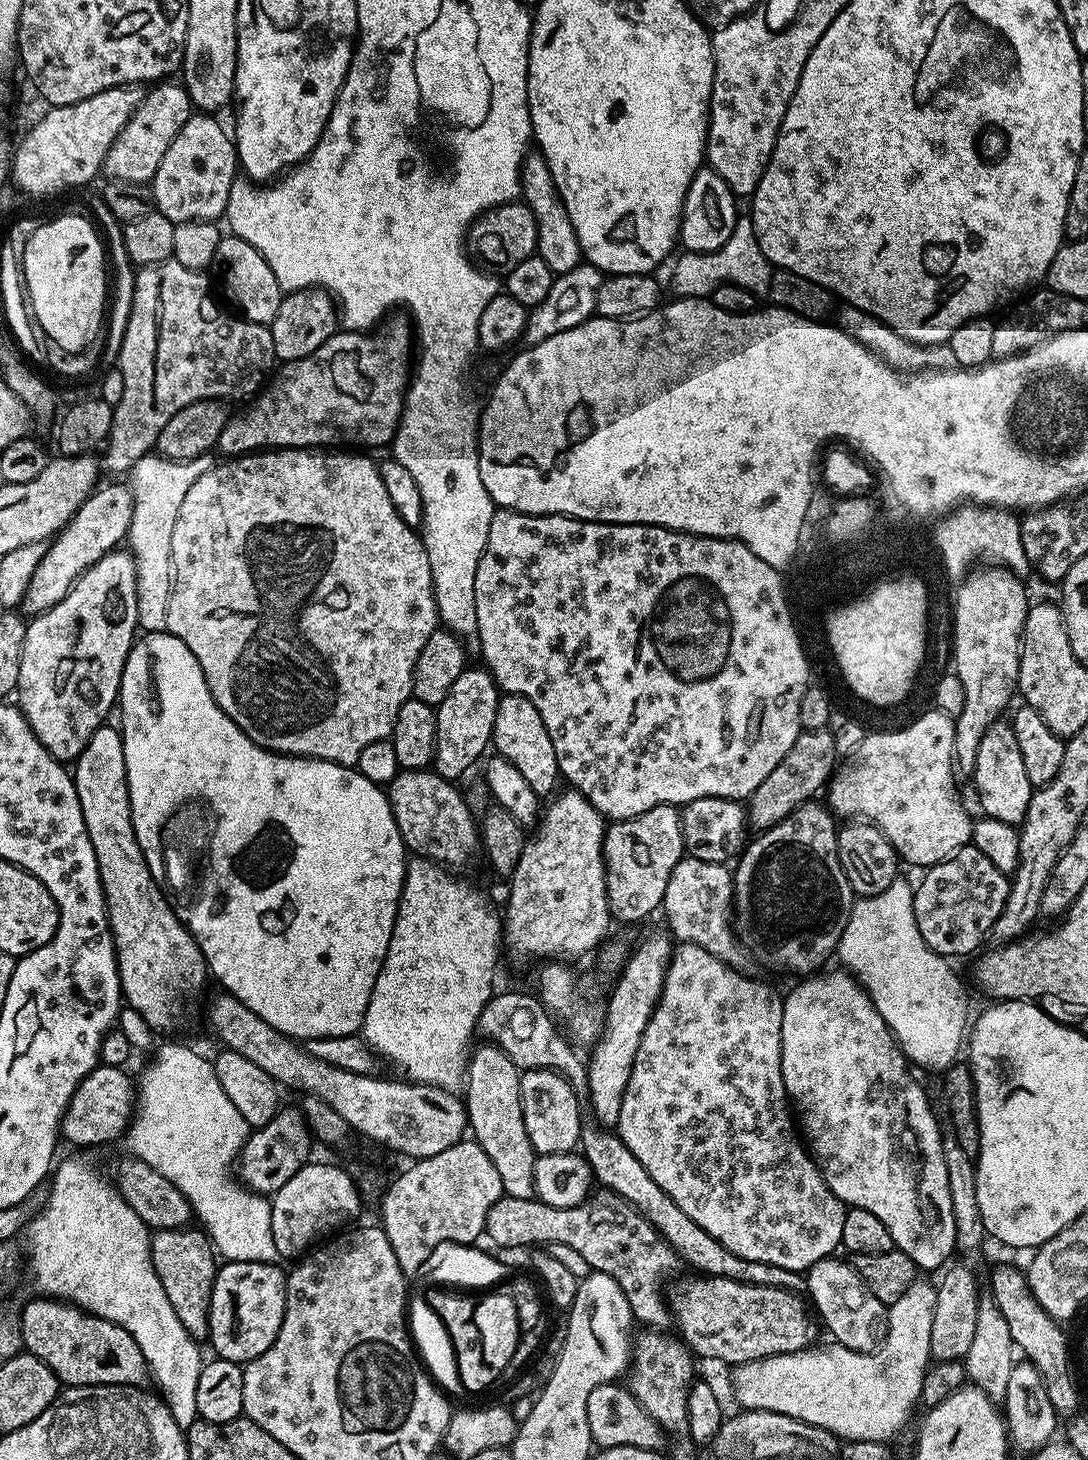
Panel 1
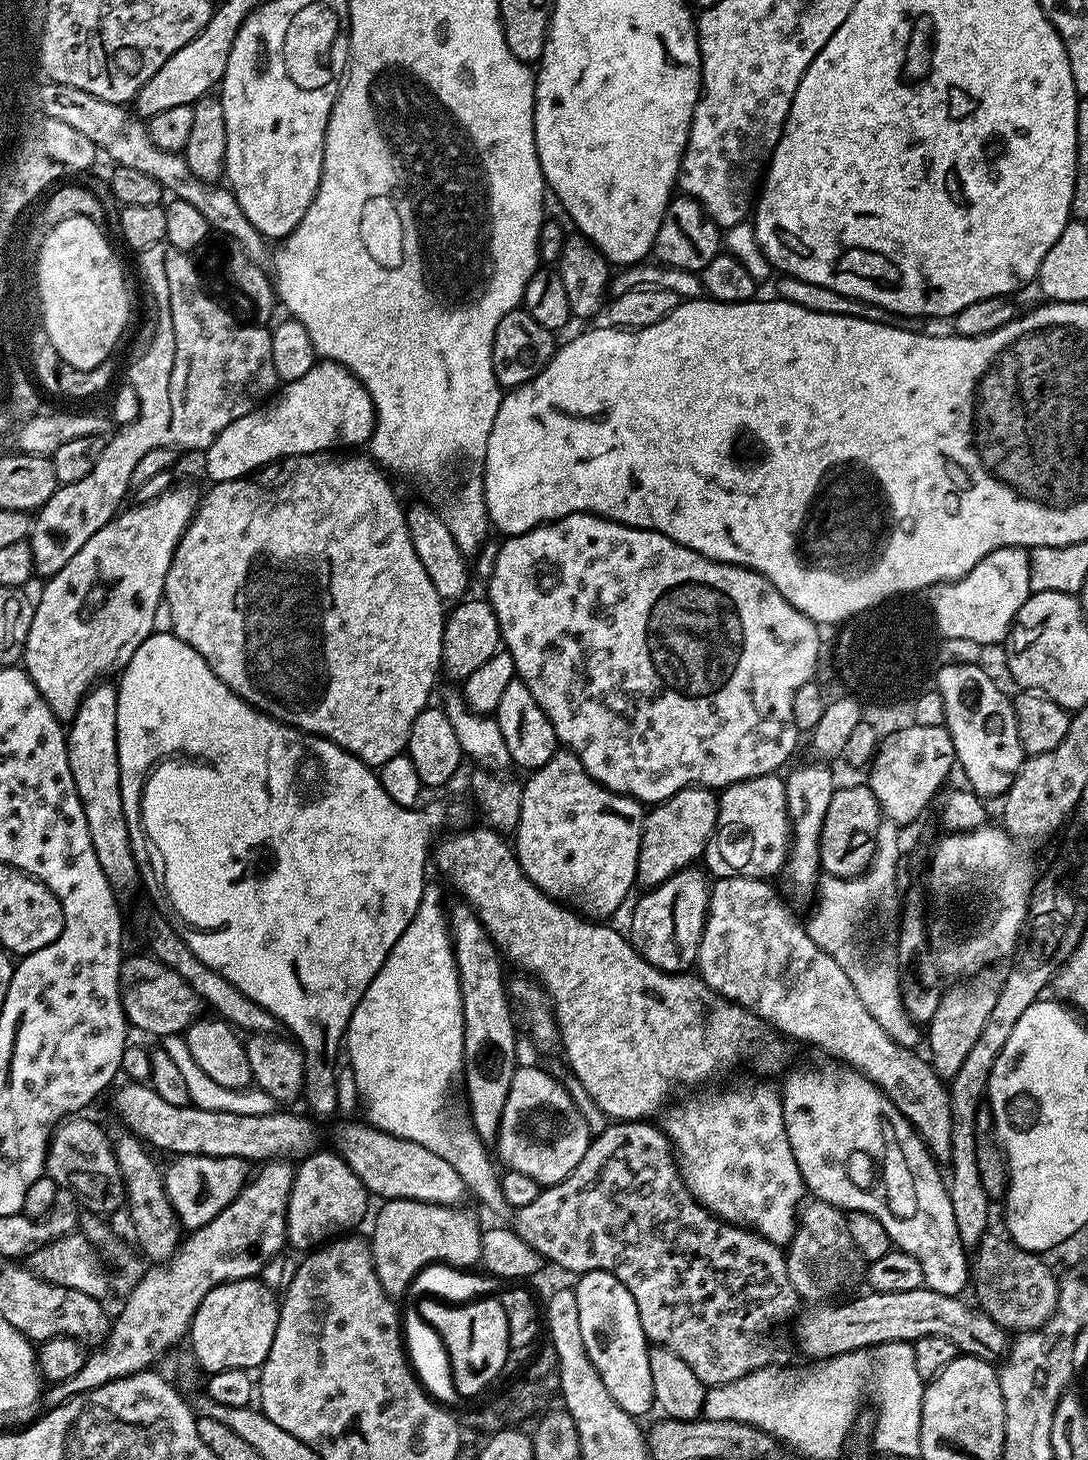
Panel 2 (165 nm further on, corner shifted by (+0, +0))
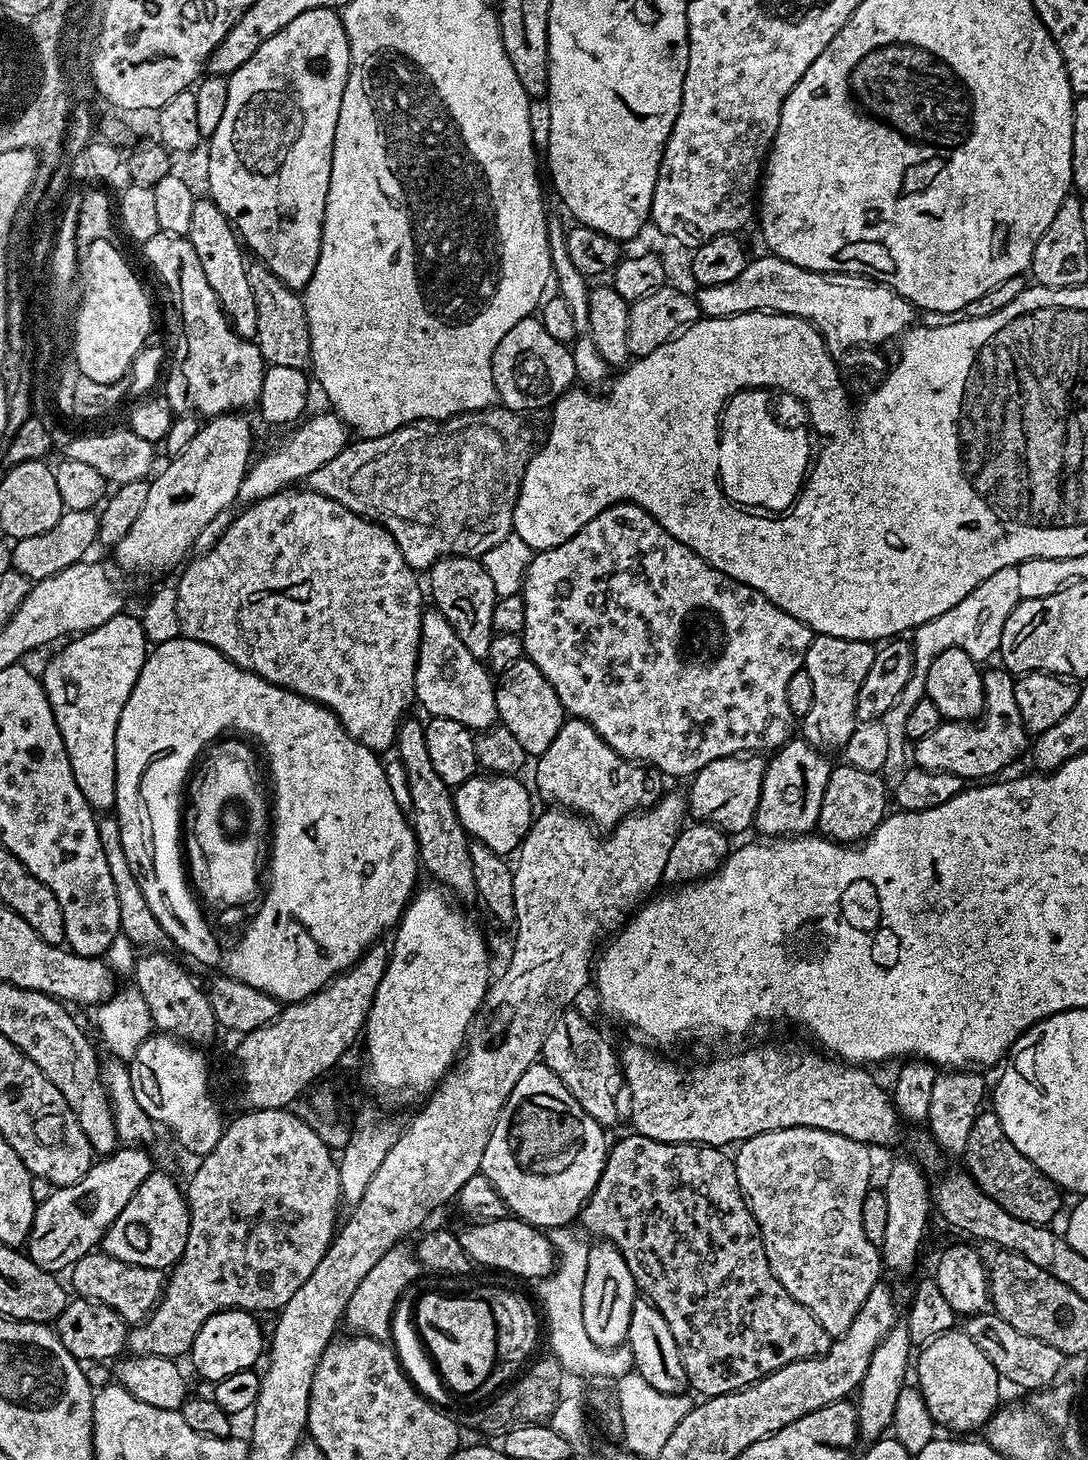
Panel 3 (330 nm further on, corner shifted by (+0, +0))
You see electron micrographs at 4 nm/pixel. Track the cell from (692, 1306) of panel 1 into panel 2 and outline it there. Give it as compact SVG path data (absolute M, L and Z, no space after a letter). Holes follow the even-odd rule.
M925 1287L901 1292L868 1290L865 1293L865 1296L848 1298L853 1300L805 1307L808 1309L805 1312L803 1309L794 1320L796 1344L801 1354L813 1356L811 1359L819 1362L859 1348L875 1348L894 1340L915 1342L927 1336L950 1338L961 1353L989 1362L999 1361L1009 1350L1009 1333L979 1307L963 1304L960 1296L938 1294L938 1290Z

